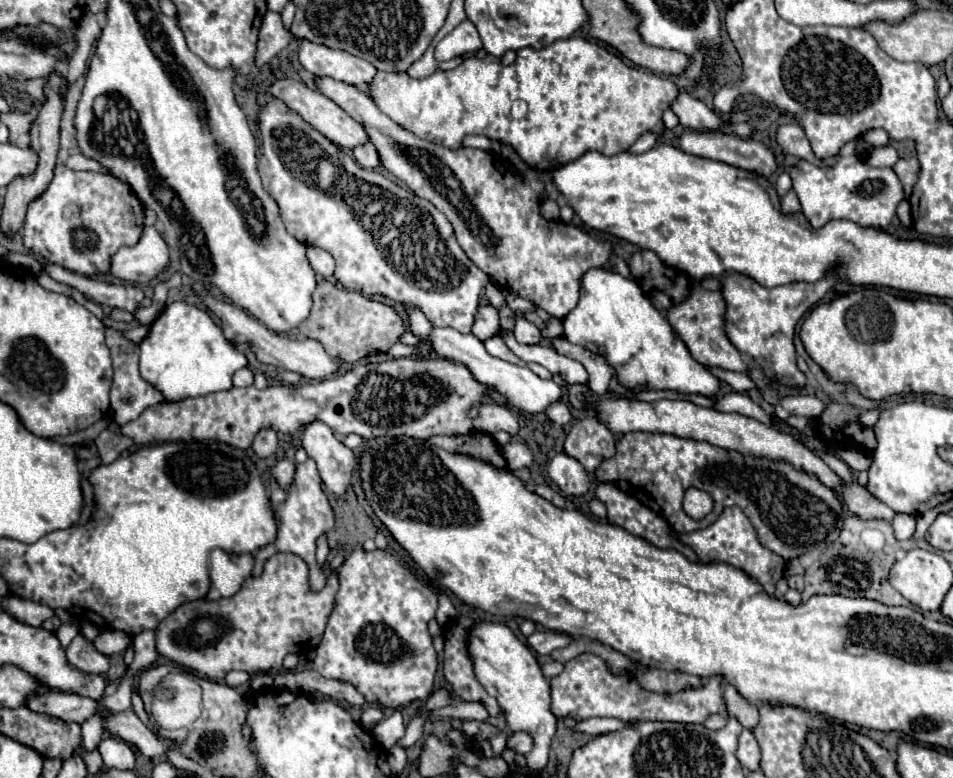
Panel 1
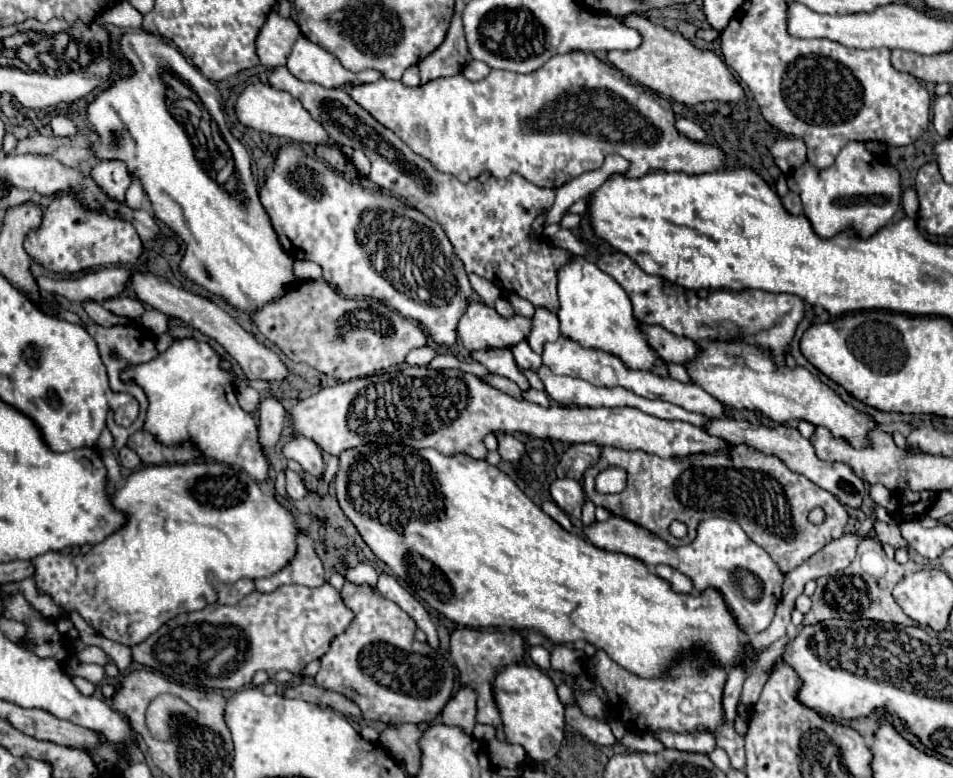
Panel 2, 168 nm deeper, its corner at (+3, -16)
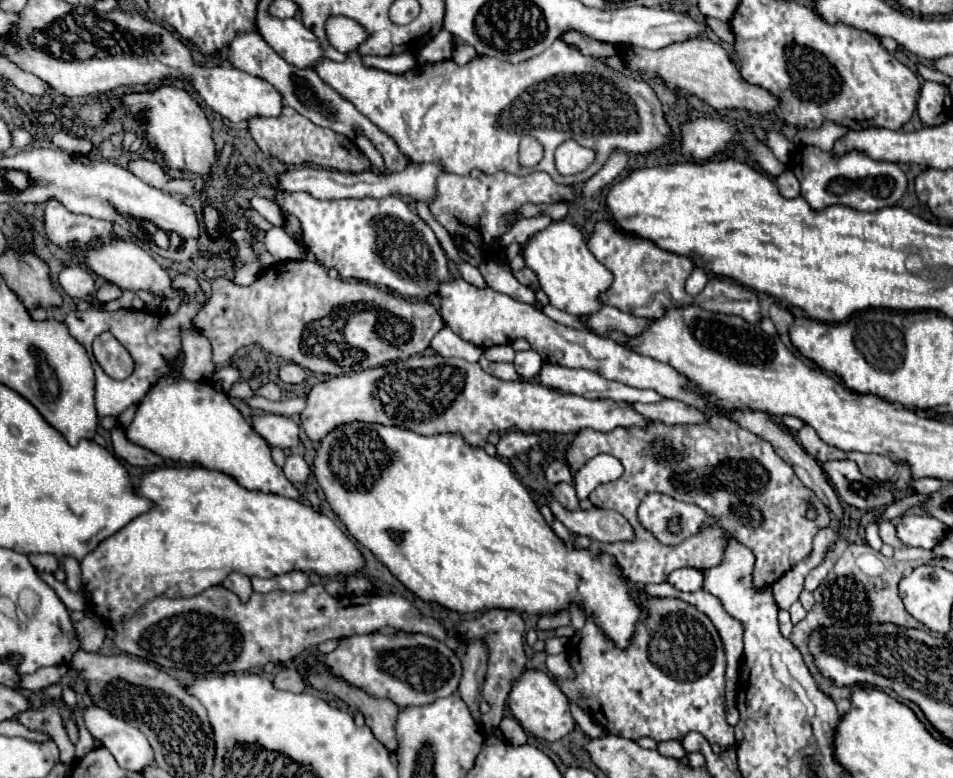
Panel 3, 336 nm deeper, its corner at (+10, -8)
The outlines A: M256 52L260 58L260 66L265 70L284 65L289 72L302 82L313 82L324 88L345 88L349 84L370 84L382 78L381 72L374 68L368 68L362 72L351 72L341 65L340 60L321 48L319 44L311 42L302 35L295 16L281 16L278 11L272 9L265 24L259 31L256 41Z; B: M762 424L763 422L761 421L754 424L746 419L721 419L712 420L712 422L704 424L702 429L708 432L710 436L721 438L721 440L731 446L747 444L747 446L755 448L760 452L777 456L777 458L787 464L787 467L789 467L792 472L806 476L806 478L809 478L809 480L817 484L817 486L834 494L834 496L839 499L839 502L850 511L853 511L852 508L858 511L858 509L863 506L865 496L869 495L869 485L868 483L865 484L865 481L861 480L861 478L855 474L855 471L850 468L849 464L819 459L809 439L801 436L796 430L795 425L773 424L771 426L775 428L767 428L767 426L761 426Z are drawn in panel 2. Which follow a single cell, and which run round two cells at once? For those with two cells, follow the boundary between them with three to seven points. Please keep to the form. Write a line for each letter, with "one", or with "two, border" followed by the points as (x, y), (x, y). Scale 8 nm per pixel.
A: two, border (301, 35), (292, 43), (284, 64)
B: one

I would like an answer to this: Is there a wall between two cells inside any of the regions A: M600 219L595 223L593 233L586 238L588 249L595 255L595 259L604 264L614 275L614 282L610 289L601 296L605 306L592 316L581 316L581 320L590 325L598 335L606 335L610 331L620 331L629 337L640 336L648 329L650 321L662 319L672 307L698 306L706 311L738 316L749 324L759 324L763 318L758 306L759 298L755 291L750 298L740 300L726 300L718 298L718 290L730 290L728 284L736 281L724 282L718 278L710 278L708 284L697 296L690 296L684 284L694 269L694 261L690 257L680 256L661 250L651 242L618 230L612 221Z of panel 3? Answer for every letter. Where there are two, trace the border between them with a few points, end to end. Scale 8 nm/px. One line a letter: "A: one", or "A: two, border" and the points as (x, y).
A: two, border (605, 305), (613, 305), (623, 311), (645, 317), (649, 321)

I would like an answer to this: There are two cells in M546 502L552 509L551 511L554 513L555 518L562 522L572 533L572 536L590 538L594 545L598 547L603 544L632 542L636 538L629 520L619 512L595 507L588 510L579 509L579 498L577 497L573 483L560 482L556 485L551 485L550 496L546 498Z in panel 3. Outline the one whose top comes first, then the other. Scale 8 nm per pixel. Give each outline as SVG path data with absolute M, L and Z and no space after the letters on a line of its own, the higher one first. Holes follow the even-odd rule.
M560 482L551 485L550 496L558 500L559 504L568 510L575 511L579 509L579 498L573 483Z
M548 496L546 502L555 518L572 533L572 536L590 538L594 545L632 542L636 536L629 520L615 510L590 508L588 510L568 510L558 500Z

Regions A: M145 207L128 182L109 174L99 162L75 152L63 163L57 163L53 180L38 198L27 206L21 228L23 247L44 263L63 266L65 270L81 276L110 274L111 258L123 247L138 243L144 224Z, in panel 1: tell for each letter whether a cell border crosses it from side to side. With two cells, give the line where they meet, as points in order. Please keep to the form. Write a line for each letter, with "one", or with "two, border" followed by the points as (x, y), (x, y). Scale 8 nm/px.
A: two, border (62, 163), (75, 170), (92, 170), (108, 173)

